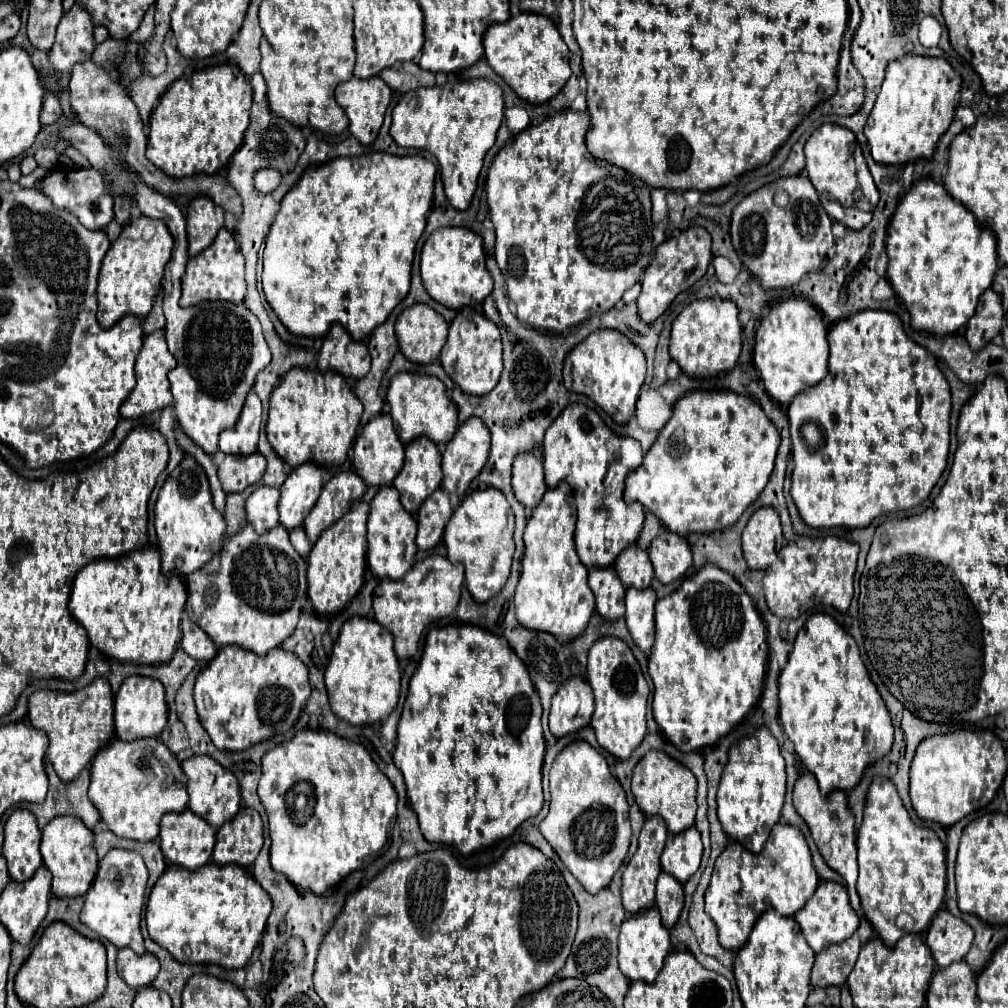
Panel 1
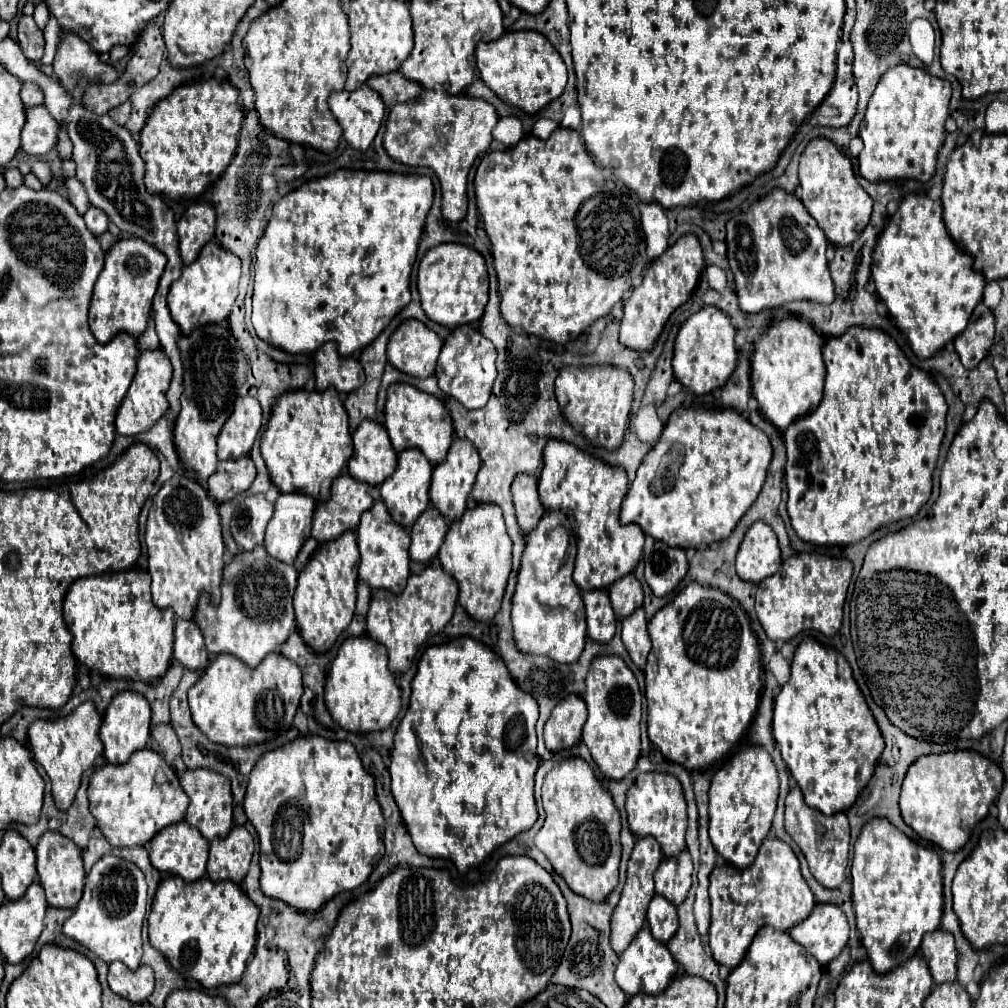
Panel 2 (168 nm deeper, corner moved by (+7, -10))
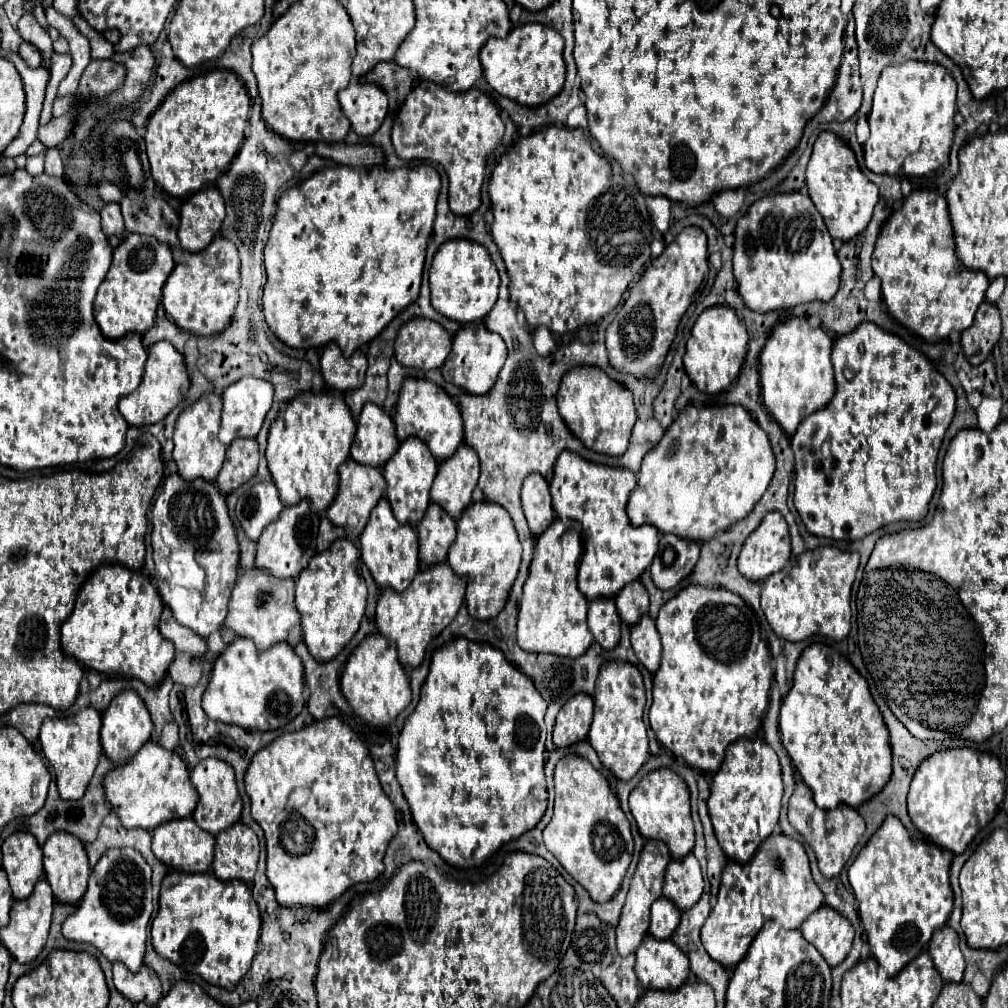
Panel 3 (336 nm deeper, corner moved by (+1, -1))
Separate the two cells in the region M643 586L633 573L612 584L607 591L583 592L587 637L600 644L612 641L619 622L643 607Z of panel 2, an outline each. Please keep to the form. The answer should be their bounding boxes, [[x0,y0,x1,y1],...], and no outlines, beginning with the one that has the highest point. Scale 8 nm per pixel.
[[608,573,643,623],[583,590,619,644]]

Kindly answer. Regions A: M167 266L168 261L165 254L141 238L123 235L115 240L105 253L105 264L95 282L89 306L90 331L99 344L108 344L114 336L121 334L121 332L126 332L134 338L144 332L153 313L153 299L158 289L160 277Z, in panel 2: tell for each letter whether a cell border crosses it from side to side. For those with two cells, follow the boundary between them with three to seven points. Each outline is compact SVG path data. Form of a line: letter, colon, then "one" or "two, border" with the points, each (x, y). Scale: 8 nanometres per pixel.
A: one

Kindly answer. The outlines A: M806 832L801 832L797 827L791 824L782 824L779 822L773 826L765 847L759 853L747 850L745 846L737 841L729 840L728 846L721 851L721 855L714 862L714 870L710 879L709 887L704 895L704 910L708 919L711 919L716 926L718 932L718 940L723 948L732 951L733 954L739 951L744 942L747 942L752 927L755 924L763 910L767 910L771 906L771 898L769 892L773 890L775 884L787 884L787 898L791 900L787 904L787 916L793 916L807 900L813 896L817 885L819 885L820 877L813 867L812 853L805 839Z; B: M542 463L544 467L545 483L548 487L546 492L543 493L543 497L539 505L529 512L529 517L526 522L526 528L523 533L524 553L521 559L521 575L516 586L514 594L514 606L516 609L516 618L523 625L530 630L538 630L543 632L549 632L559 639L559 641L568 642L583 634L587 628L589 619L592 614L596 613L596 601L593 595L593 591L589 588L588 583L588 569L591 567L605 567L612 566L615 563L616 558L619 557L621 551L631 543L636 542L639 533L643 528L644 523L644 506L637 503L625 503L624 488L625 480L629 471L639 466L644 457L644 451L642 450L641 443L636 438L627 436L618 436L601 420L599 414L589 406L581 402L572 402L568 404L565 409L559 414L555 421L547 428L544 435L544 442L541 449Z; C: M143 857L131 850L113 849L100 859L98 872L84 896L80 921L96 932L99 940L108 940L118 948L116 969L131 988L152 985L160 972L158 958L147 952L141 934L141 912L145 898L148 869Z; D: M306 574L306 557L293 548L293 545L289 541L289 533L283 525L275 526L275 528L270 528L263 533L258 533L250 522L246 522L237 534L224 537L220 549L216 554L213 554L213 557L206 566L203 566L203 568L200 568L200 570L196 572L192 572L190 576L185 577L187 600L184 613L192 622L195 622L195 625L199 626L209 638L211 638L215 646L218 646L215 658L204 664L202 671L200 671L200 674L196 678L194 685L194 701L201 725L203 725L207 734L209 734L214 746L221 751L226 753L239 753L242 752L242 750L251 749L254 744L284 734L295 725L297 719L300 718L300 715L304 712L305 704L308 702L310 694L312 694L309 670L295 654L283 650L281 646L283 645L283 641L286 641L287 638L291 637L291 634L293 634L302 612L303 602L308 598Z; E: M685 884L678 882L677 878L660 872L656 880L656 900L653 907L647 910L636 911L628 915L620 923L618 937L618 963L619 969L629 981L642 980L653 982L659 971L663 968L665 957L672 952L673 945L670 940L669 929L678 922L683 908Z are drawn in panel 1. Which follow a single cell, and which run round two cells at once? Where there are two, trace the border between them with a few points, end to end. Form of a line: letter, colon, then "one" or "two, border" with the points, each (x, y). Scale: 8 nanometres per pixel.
A: one
B: two, border (548, 487), (564, 481), (571, 490), (576, 510), (575, 550), (588, 568)
C: two, border (118, 949), (120, 947), (130, 948), (137, 954), (142, 954), (146, 951)
D: two, border (280, 647), (274, 647), (264, 656), (257, 655), (235, 644), (224, 645), (218, 649)
E: two, border (656, 904), (661, 922), (668, 929)

